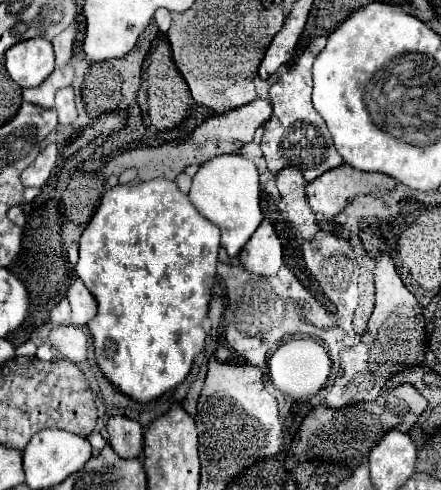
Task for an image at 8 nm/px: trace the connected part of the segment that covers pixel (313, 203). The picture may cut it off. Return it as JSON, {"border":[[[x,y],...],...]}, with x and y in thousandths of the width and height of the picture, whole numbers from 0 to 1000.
{"border":[[[791,335],[764,339],[746,347],[746,355],[728,355],[719,371],[696,376],[696,404],[701,420],[714,437],[732,441],[764,441],[796,404],[823,396],[814,392],[814,355],[837,355],[837,351],[814,351]]]}

